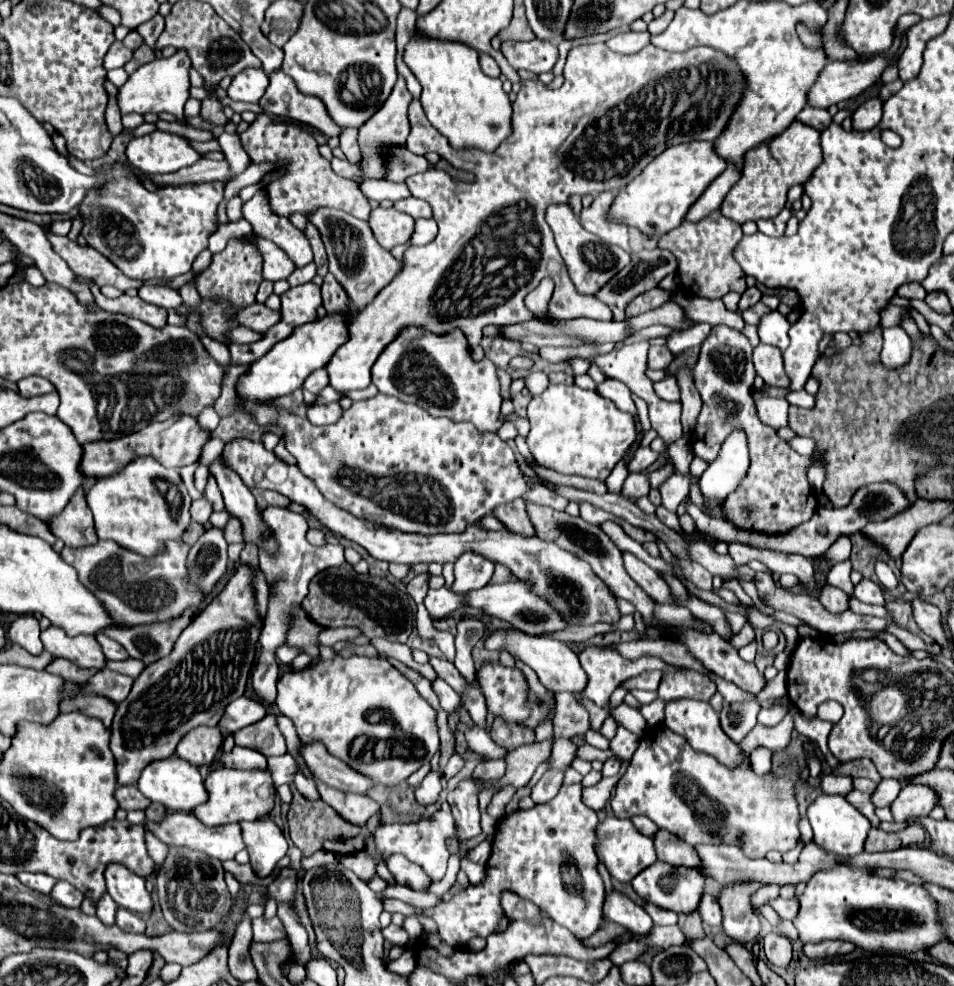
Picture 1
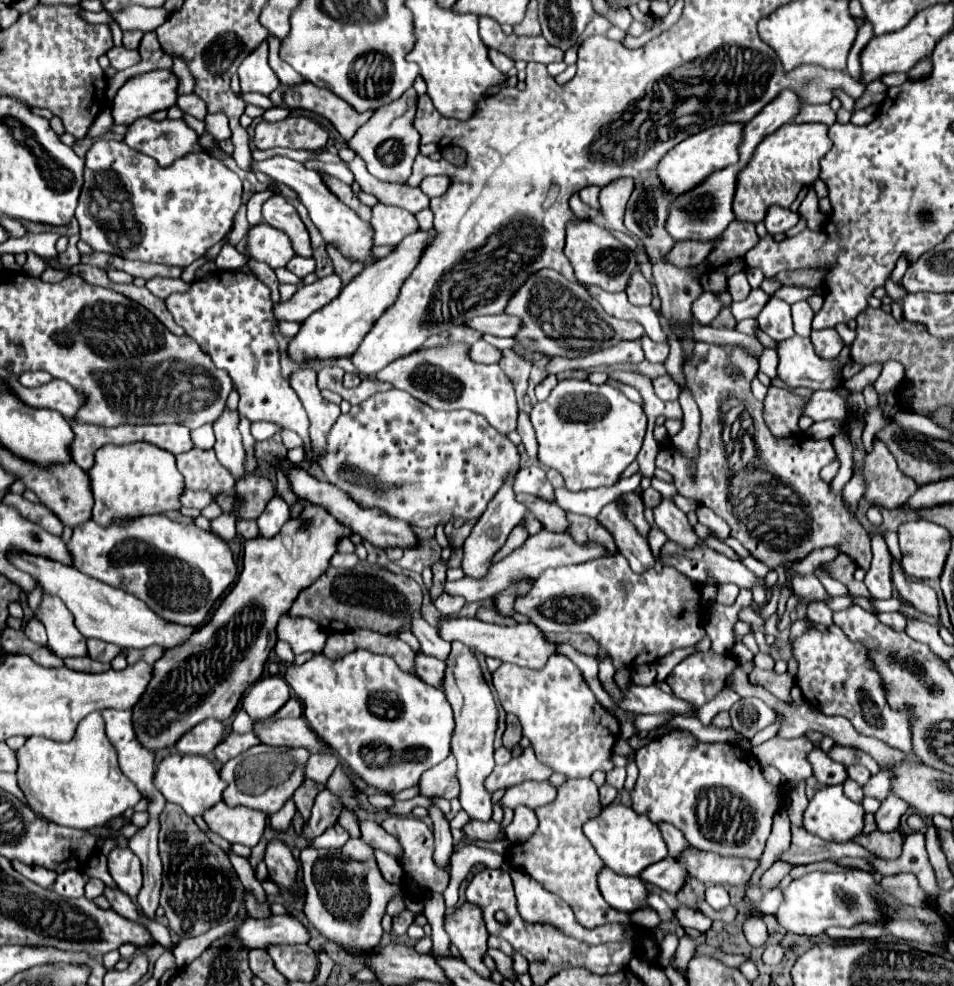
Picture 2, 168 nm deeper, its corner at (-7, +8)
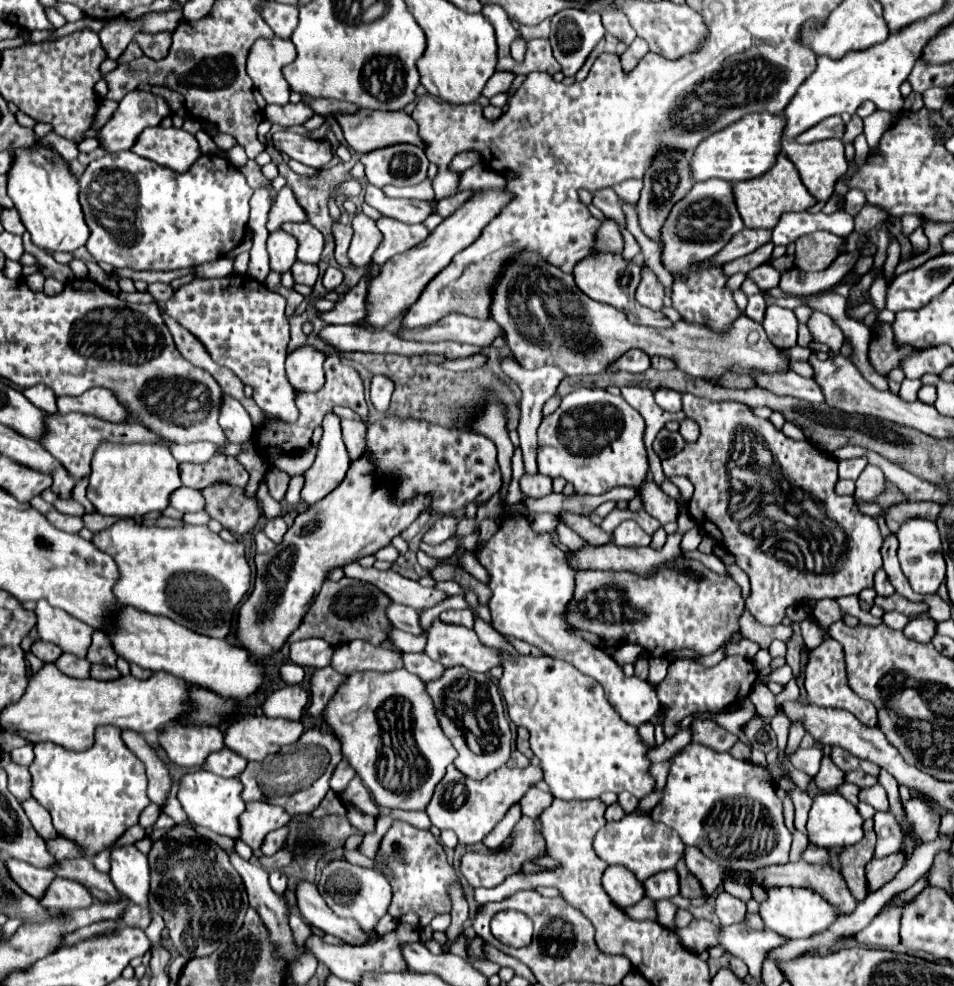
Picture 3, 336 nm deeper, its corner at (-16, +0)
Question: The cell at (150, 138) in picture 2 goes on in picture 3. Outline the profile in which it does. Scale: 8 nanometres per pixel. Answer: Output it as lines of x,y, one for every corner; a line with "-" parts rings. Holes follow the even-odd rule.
162,126
146,128
132,146
132,152
176,172
186,172
200,156
198,140
192,134

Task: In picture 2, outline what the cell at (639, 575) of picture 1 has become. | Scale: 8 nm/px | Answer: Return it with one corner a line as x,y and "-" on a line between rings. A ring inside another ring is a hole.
615,502
603,506
599,512
599,522
615,536
619,552
627,558
633,572
643,574
647,568
653,568
653,554
647,540
635,530
635,526
619,512

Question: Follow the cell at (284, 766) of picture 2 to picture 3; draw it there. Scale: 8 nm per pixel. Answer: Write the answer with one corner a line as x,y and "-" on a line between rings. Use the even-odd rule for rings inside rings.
318,728
304,730
300,740
292,746
282,748
282,752
270,754
262,762
248,762
246,770
240,776
244,784
244,800
266,800
268,804
282,806
292,816
310,814
318,808
318,804
330,790
330,776
342,758
340,740
336,734
322,732

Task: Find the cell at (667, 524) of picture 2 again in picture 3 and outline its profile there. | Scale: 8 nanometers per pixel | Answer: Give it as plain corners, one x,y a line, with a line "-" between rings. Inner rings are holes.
646,480
638,486
638,496
642,500
644,510
660,520
660,524
674,522
678,518
678,504
670,496
662,492
662,488
654,480

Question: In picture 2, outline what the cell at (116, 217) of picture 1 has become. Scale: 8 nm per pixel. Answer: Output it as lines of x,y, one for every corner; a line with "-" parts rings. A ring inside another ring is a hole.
99,140
85,156
85,184
81,188
75,218
81,226
81,240
97,252
117,254
127,260
187,268
229,234
233,216
241,204
241,194
243,188
239,176
203,150
187,154
163,168
145,154
129,148
125,142

